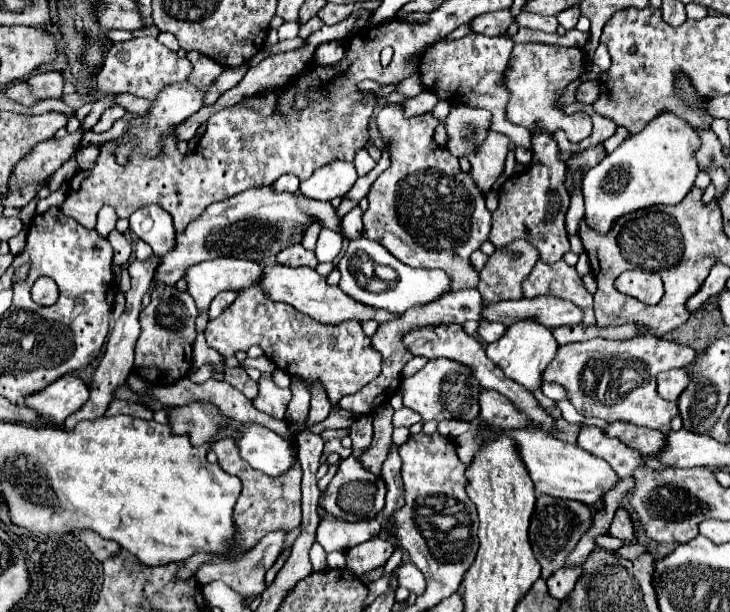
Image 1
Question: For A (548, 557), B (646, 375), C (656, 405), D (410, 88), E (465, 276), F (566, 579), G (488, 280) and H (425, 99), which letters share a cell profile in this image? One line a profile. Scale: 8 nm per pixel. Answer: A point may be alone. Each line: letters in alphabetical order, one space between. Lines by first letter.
A
B C
D
E
F
G
H

